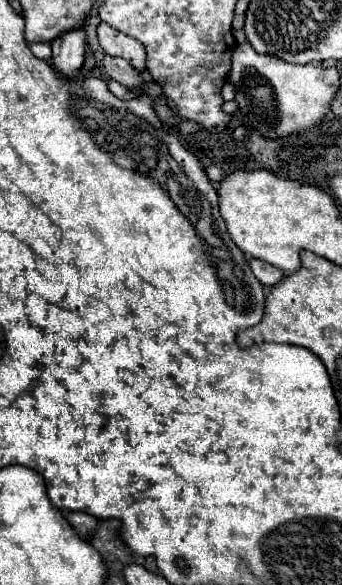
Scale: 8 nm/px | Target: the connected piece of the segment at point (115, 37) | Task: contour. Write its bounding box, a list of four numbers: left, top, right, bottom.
[97,23,145,71]

